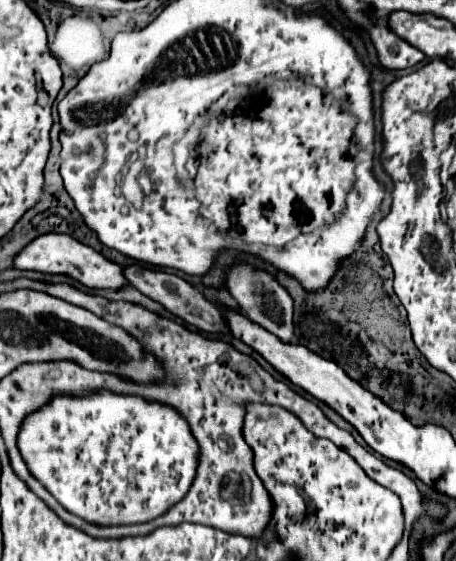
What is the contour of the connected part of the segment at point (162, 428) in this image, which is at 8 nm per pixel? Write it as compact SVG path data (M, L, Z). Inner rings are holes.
M98 388L86 396L54 394L42 408L26 414L18 430L18 450L30 474L68 512L98 526L122 526L150 522L188 494L198 468L200 444L174 406Z

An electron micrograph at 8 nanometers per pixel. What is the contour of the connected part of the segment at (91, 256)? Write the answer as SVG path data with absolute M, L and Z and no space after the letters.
M48 232L48 234L40 234L38 238L34 238L14 256L14 266L20 270L36 270L44 274L68 274L88 288L120 288L126 284L126 278L118 264L110 262L94 248L62 232Z

